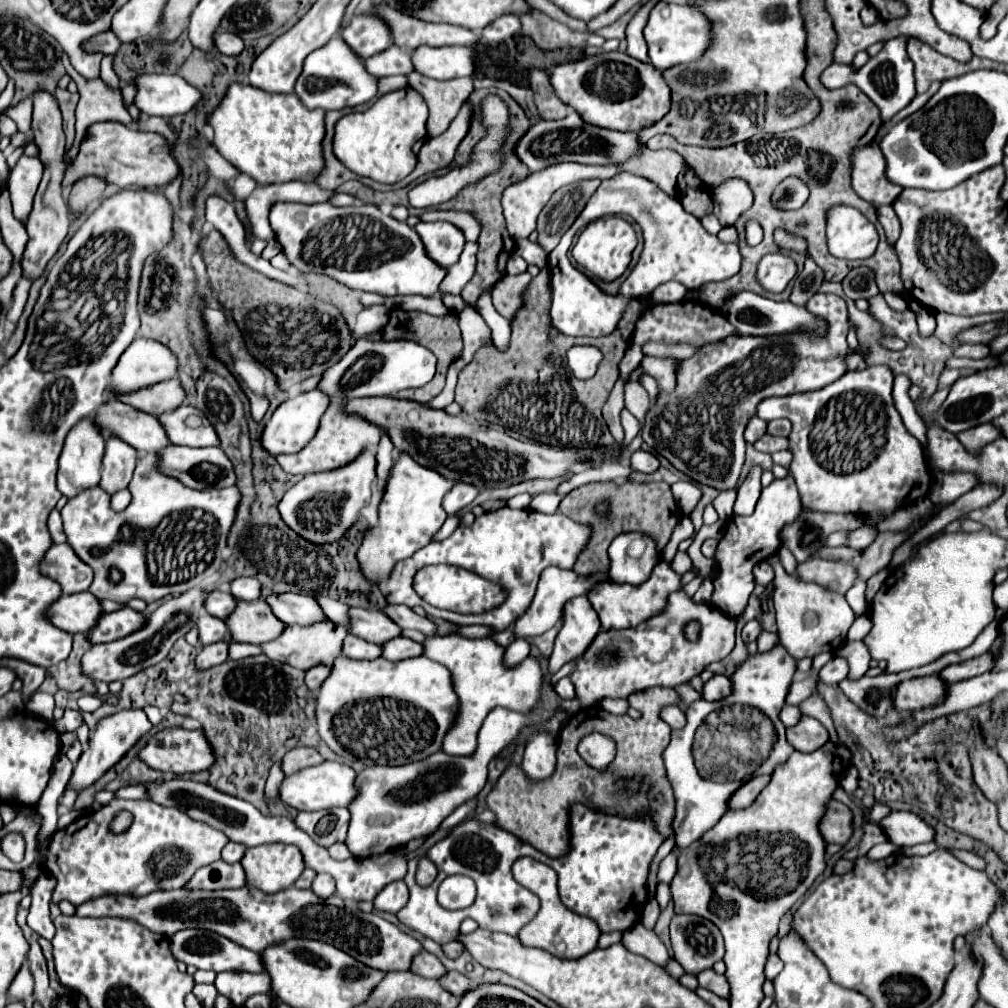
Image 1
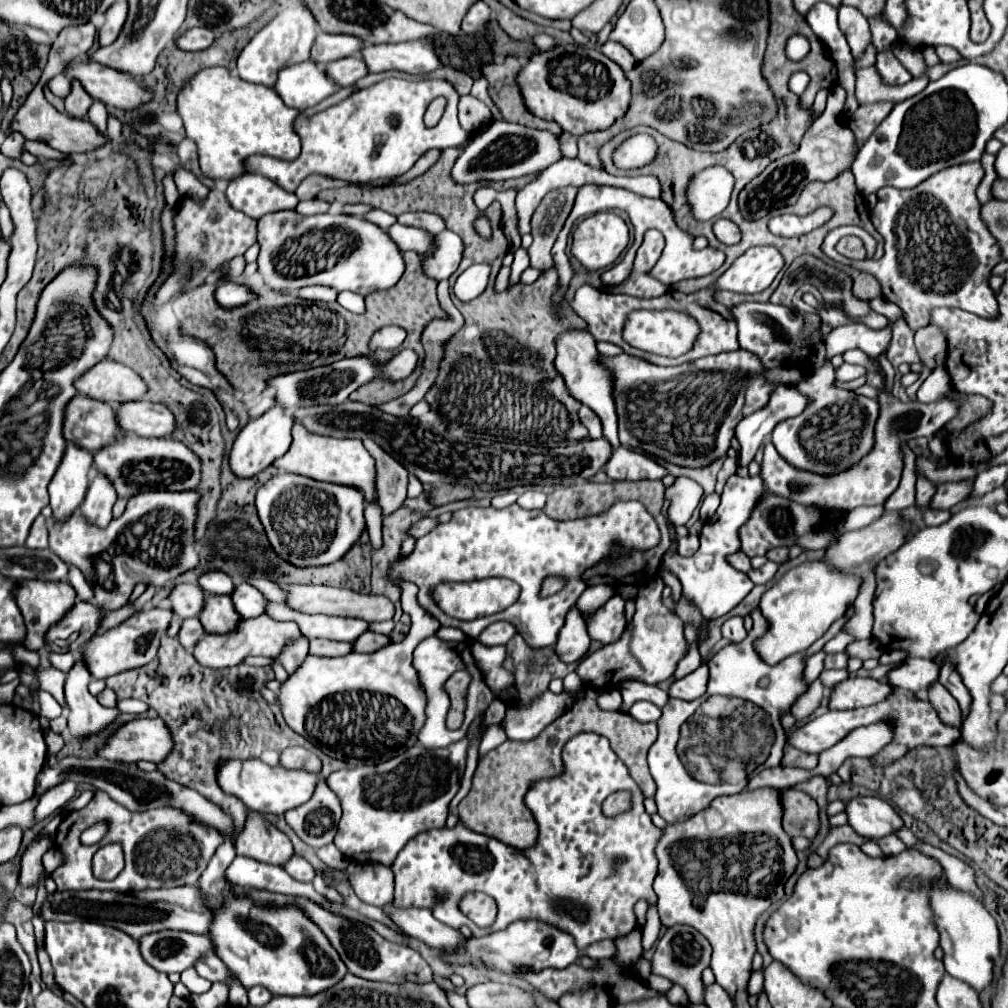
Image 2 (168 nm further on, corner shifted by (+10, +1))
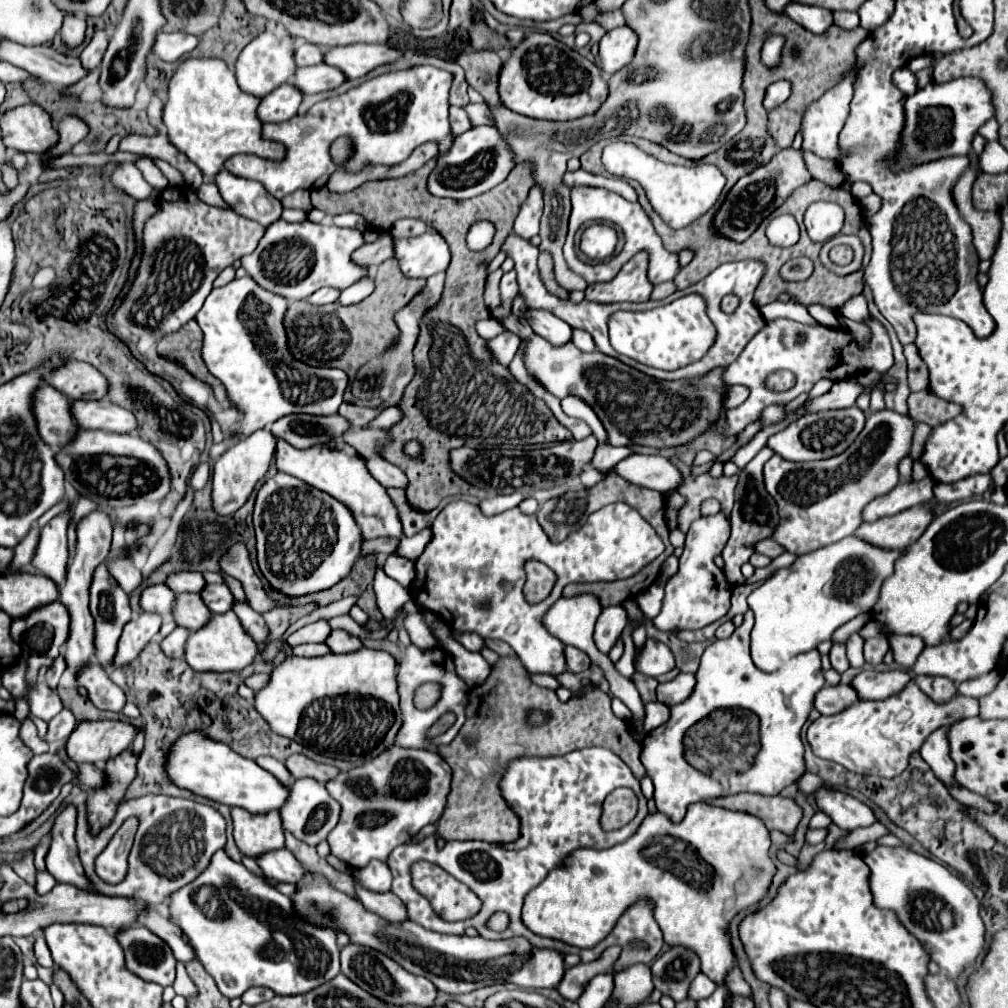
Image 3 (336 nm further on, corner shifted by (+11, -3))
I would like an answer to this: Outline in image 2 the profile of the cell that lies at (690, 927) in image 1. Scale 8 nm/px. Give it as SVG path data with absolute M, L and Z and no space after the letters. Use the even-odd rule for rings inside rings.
M673 926L657 942L657 948L655 948L655 954L651 960L651 972L681 986L687 992L689 1002L703 1004L705 988L701 982L701 972L709 966L709 960L711 960L711 946L707 944L705 936L701 936L691 926Z

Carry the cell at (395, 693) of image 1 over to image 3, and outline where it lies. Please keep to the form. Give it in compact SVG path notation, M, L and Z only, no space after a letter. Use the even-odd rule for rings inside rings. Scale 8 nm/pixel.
M372 648L320 658L292 656L276 666L268 686L256 692L256 710L276 734L360 766L360 760L372 760L396 744L402 728L396 670L398 662L392 654Z

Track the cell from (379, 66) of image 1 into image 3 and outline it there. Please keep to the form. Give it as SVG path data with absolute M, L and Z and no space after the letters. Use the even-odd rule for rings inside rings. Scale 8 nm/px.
M316 64L308 68L298 68L294 82L296 88L300 88L304 94L316 94L342 86L346 82L346 74L340 68L328 64Z

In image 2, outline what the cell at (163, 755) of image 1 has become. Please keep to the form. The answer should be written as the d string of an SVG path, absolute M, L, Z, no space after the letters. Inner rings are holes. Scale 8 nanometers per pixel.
M135 718L125 722L97 750L97 756L115 762L161 762L171 750L171 734L159 718Z

